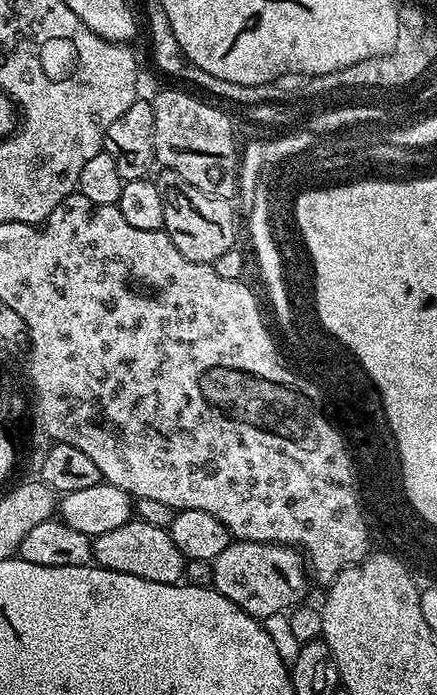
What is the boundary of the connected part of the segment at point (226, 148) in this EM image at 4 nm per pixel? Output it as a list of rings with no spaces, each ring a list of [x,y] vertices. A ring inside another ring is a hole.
[[[168,88],[151,97],[156,158],[163,167],[182,174],[190,186],[198,186],[198,190],[219,200],[231,201],[238,192],[241,161],[238,141],[232,133],[233,121],[228,120],[222,109],[204,100],[176,88]]]

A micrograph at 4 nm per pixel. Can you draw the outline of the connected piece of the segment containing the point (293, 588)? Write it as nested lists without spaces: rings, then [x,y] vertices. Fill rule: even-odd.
[[[233,539],[211,562],[214,570],[212,587],[261,622],[270,614],[287,613],[297,607],[308,592],[310,572],[305,557],[291,544]]]

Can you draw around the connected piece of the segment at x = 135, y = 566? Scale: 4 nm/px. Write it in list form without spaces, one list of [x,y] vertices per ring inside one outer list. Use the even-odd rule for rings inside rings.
[[[135,518],[118,526],[118,530],[110,530],[110,534],[95,537],[92,540],[92,559],[99,567],[122,576],[146,578],[150,582],[163,584],[179,584],[184,580],[186,561],[174,544],[174,538],[170,538],[168,529],[150,526],[150,522]]]

